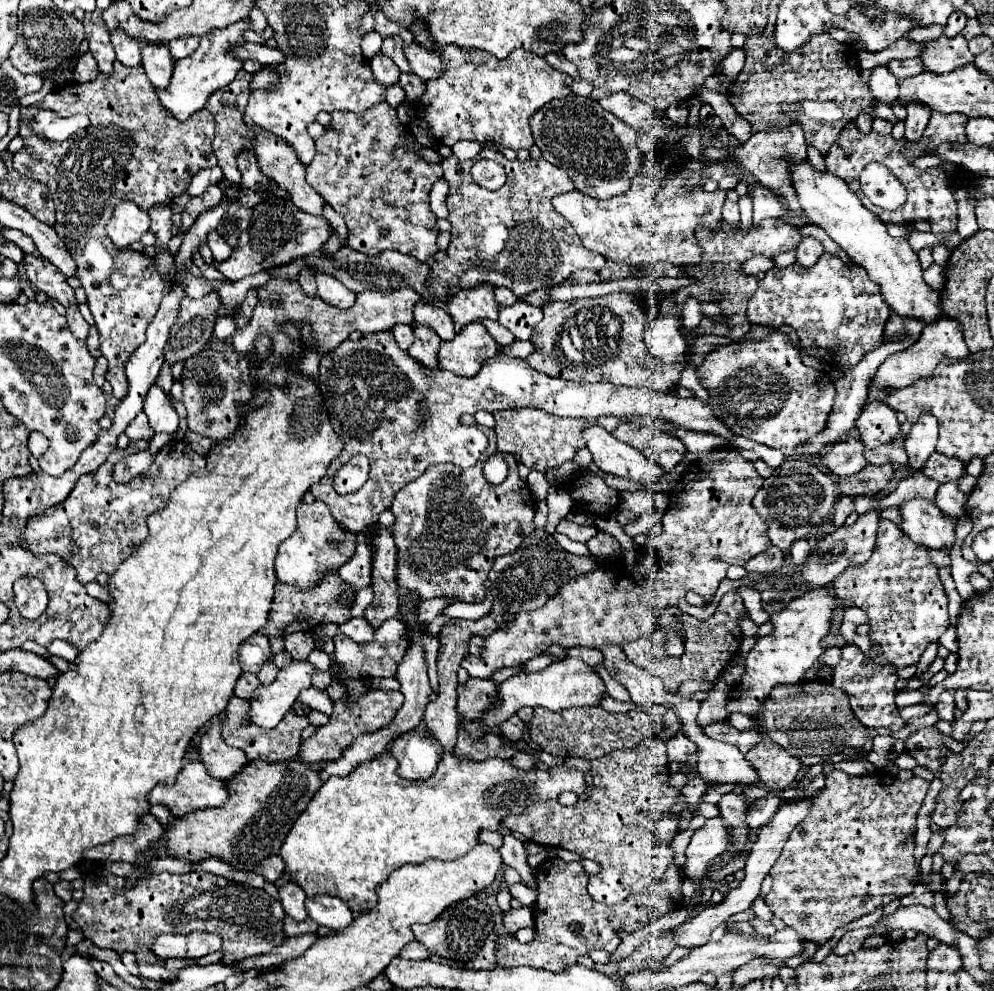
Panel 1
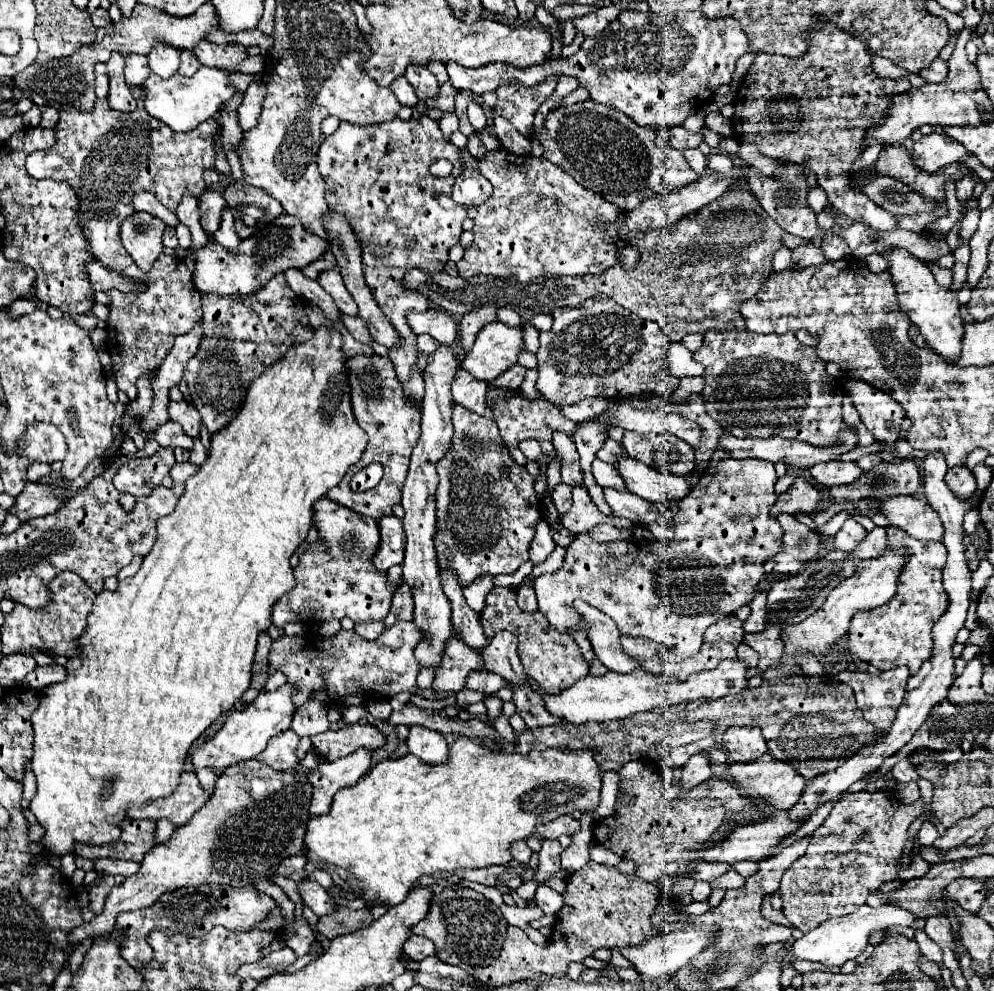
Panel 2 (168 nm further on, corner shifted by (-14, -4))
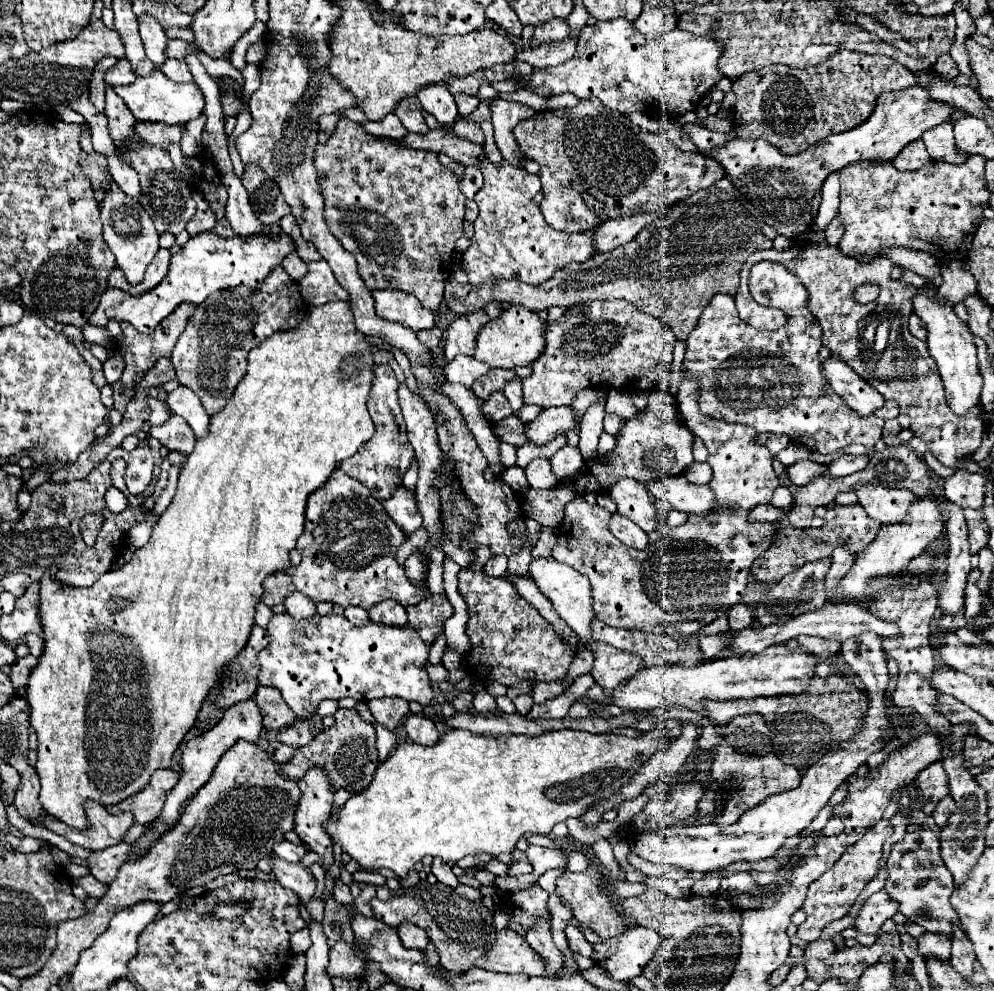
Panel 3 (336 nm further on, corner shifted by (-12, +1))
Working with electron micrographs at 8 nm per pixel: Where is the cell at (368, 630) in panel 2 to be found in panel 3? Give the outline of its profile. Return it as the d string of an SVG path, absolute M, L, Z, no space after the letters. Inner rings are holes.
M350 606L350 608L346 608L344 616L346 616L352 624L356 624L356 626L366 626L366 624L370 622L368 612L366 612L364 608L360 608L360 606Z

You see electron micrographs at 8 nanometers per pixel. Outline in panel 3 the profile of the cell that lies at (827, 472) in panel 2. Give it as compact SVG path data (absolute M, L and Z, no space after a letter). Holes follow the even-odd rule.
M800 460L792 466L788 466L786 472L788 472L788 478L792 480L792 484L804 486L804 484L812 482L814 478L822 476L822 472L826 472L826 464L818 464L812 460Z

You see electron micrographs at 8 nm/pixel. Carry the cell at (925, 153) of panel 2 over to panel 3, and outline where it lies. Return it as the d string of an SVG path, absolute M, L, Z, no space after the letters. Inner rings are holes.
M914 140L910 142L906 148L902 148L902 152L894 158L894 166L898 166L900 170L916 170L922 168L924 164L930 162L930 156L926 152L926 146L922 140Z

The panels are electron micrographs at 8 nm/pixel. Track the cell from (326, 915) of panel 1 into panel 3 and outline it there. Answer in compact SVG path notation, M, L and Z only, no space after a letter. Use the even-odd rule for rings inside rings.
M276 858L272 872L276 874L278 882L282 886L290 888L292 892L296 892L302 902L308 902L314 898L316 880L314 880L314 874L310 872L310 868L306 868L304 864L290 864L286 860Z

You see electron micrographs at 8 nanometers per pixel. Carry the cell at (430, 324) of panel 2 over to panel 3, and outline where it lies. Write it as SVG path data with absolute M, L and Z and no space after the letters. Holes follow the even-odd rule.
M378 290L372 294L376 302L376 314L384 320L398 322L406 328L424 330L436 326L436 316L432 310L424 308L414 296L394 290Z

